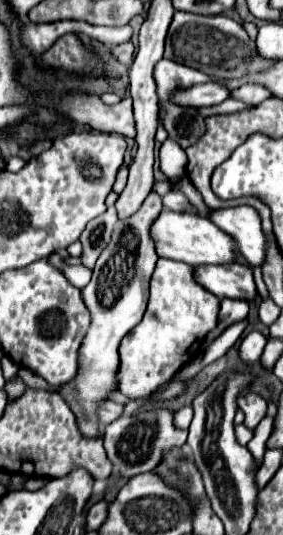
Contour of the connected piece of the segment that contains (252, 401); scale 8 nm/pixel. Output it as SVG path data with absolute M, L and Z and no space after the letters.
M243 394L237 400L241 412L245 414L245 426L253 428L261 422L261 418L267 414L267 402L257 394Z

